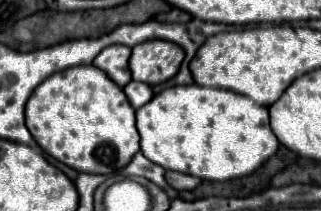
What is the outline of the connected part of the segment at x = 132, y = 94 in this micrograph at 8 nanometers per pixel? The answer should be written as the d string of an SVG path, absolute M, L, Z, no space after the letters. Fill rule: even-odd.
M132 80L132 82L128 82L124 88L124 94L128 96L128 100L130 100L130 104L132 104L132 108L140 108L140 106L144 106L148 100L152 100L152 88L148 86L148 84L144 84L144 82L136 82L136 80Z

